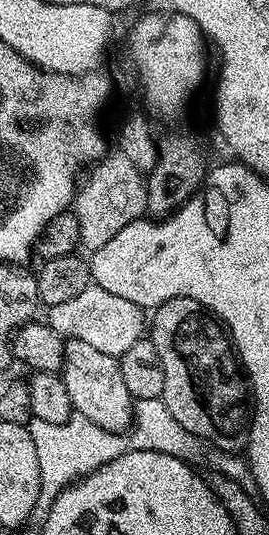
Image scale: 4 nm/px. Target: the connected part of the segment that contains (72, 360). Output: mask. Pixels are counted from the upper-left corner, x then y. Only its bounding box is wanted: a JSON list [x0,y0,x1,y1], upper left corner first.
[60,339,135,433]

